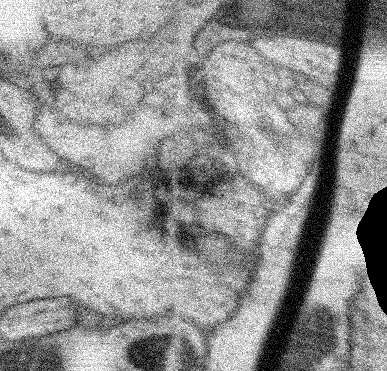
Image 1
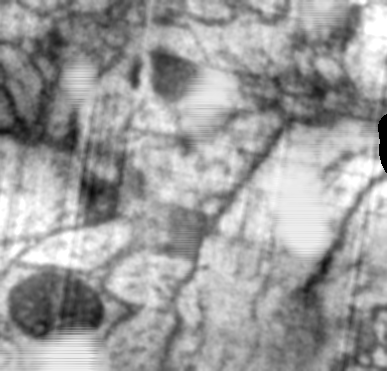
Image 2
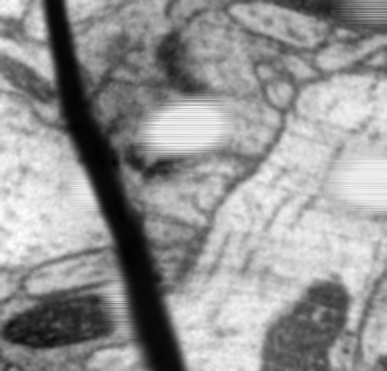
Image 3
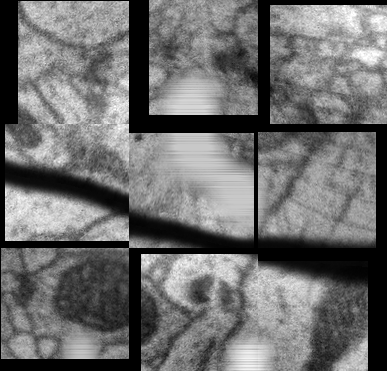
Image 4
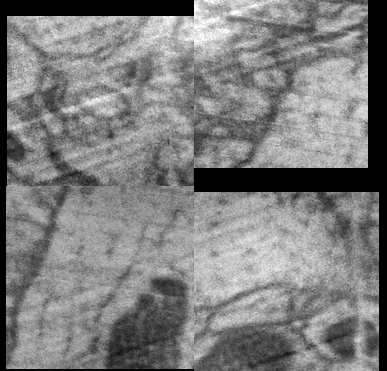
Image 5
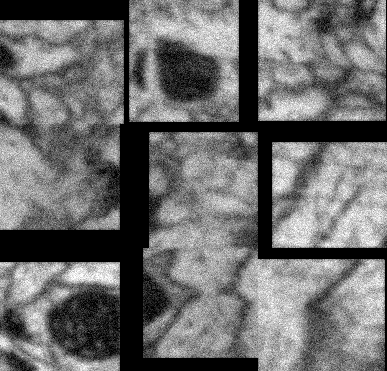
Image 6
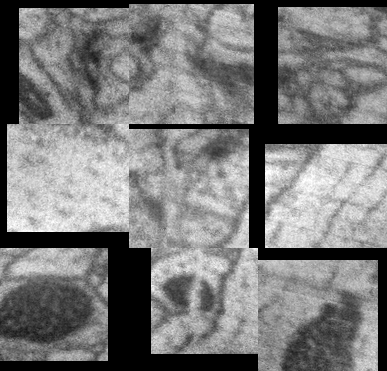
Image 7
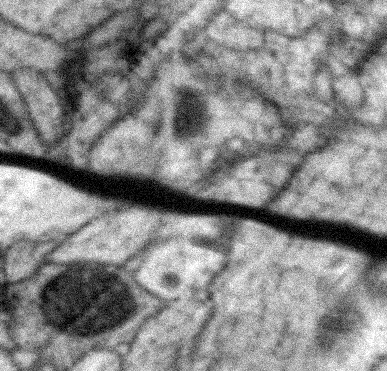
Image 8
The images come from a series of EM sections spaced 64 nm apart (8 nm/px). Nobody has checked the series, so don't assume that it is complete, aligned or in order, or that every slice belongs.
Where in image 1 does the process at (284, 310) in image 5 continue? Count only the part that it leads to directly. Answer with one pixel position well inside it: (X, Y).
(33, 319)

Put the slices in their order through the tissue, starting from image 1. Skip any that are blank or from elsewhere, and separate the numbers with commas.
1, 3, 5, 7, 4, 8, 2, 6

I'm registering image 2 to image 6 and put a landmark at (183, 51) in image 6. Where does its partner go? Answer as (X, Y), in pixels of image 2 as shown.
(178, 56)

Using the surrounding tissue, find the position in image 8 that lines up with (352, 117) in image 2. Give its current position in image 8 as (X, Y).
(376, 151)

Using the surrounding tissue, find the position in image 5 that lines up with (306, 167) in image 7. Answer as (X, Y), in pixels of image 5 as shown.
(267, 139)

